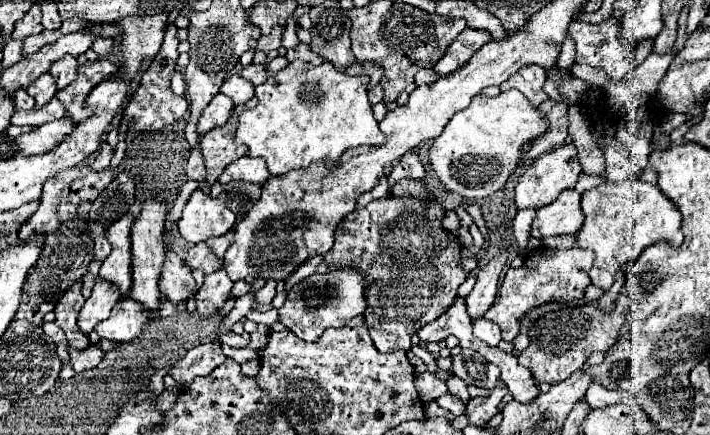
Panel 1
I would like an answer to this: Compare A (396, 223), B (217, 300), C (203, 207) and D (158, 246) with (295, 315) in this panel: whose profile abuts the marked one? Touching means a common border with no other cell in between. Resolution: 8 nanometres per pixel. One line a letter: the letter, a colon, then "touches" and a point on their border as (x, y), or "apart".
A: touches (327, 272)
B: apart
C: apart
D: apart

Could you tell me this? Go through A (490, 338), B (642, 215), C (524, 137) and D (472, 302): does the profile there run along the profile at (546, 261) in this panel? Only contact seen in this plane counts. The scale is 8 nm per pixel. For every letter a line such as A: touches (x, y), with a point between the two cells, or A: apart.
A: touches (495, 323)
B: touches (593, 260)
C: apart
D: touches (493, 302)

